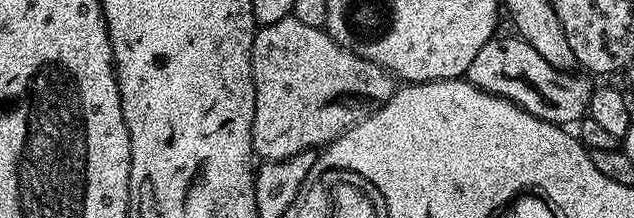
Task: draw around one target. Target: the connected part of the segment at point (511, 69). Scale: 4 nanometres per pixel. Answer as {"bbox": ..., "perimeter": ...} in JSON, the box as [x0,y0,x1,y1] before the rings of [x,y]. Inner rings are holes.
{"bbox":[467,35,591,126],"perimeter":[[[516,35],[500,36],[487,41],[483,50],[475,54],[467,73],[469,83],[483,89],[484,92],[490,92],[513,104],[518,104],[524,112],[535,114],[535,118],[543,118],[547,122],[562,126],[576,125],[589,111],[591,83],[589,84],[588,78],[590,77],[559,72],[547,62],[543,62],[539,54],[527,51],[525,41]],[[525,76],[531,83],[542,84],[545,87],[541,96],[537,96],[535,89],[525,88]]]}

